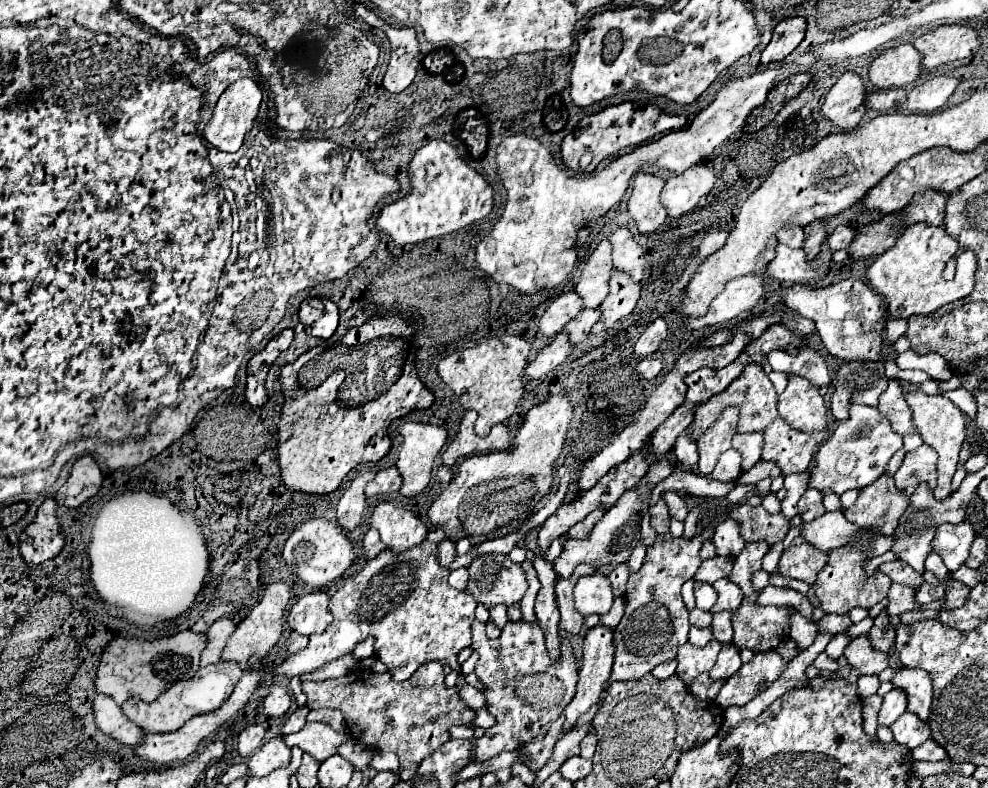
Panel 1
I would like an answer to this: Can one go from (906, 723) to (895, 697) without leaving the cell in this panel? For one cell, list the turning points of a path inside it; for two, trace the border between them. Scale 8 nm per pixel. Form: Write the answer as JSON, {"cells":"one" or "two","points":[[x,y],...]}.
{"cells":"two","points":[[890,727],[893,722],[897,721],[897,718],[899,718],[899,716],[901,716],[903,712],[907,711]]}

